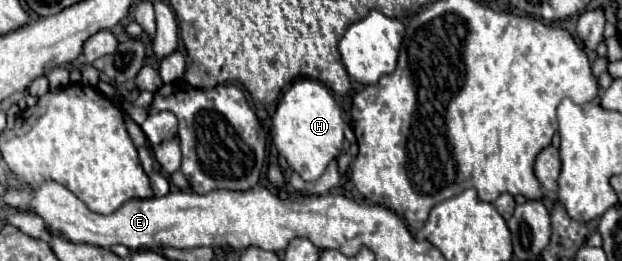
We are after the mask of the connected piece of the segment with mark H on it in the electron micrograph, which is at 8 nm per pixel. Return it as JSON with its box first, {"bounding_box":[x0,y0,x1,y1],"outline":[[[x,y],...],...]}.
{"bounding_box":[271,78,345,180],"outline":[[[303,78],[293,82],[291,88],[281,96],[277,112],[273,114],[271,140],[279,154],[303,180],[315,180],[323,174],[327,164],[341,154],[343,130],[345,122],[341,108],[337,106],[331,92],[321,82]]]}

